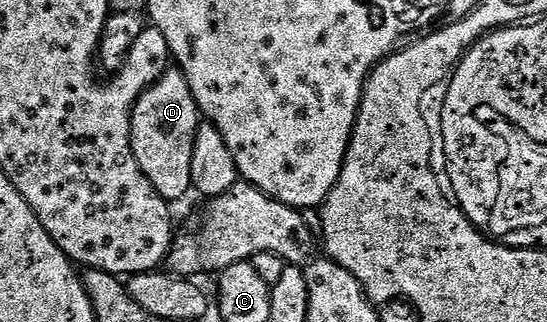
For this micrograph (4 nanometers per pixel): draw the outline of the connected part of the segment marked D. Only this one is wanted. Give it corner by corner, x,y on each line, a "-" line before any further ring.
168,70
154,85
134,103
134,113
130,119
130,145
132,154
140,170
152,182
152,186
167,202
182,200
192,192
192,150
196,146
196,134
200,123
200,113
196,98
188,86
186,76
180,70

